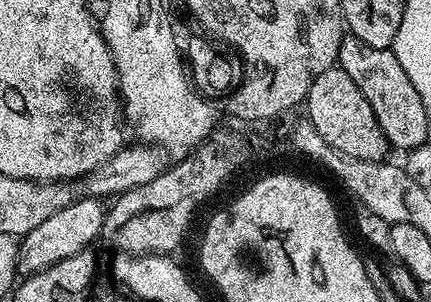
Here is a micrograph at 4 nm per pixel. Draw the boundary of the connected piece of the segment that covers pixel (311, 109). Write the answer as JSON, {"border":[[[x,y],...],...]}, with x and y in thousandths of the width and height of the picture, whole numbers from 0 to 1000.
{"border":[[[773,222],[747,235],[719,288],[712,348],[710,397],[766,487],[821,526],[893,530],[898,507],[891,503],[905,493],[896,447],[886,447],[886,421],[877,421],[877,394],[868,394],[868,368],[858,341],[849,341],[849,315],[840,315],[831,275],[821,275],[798,228]]]}

